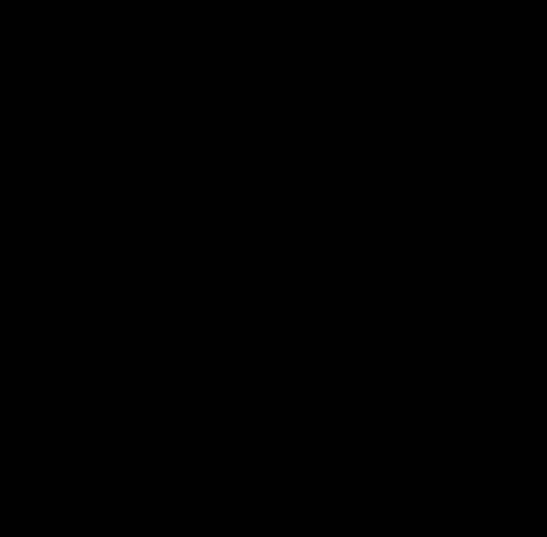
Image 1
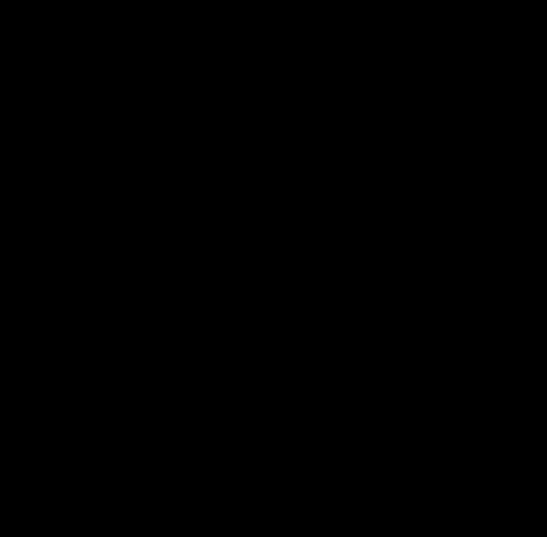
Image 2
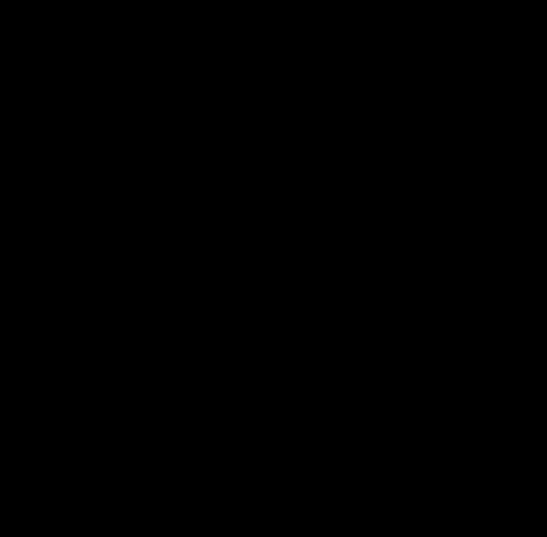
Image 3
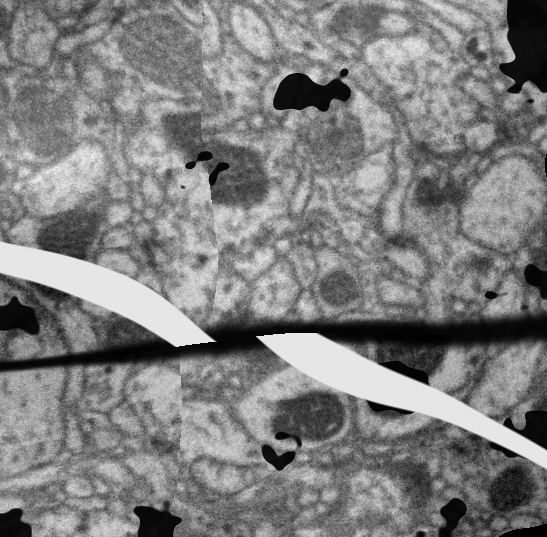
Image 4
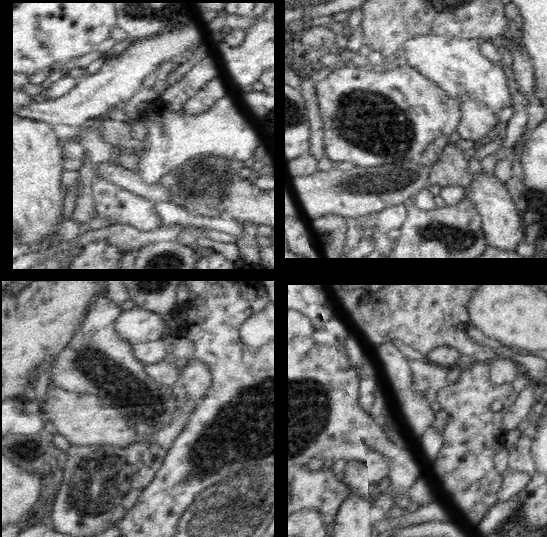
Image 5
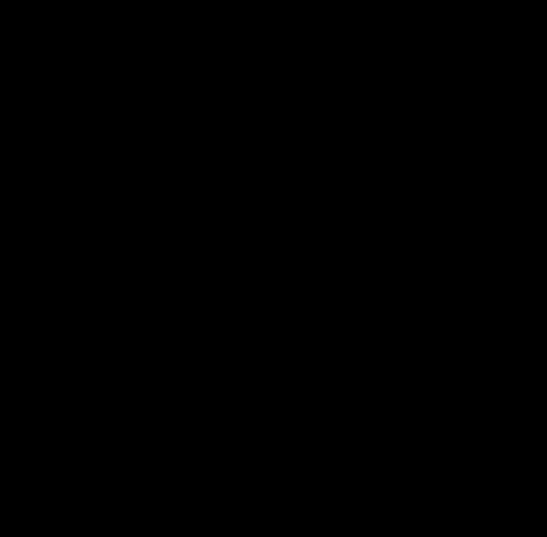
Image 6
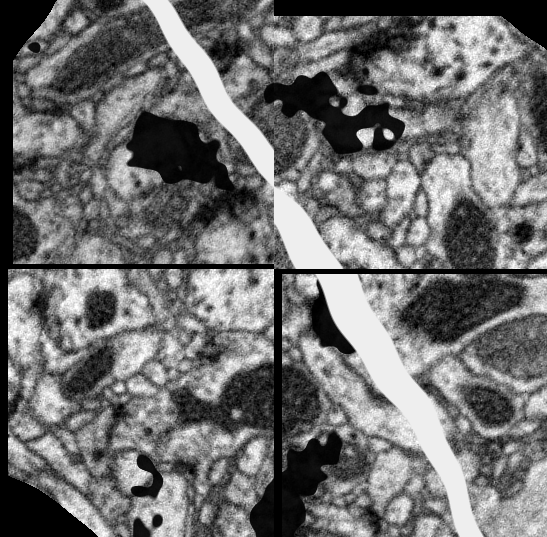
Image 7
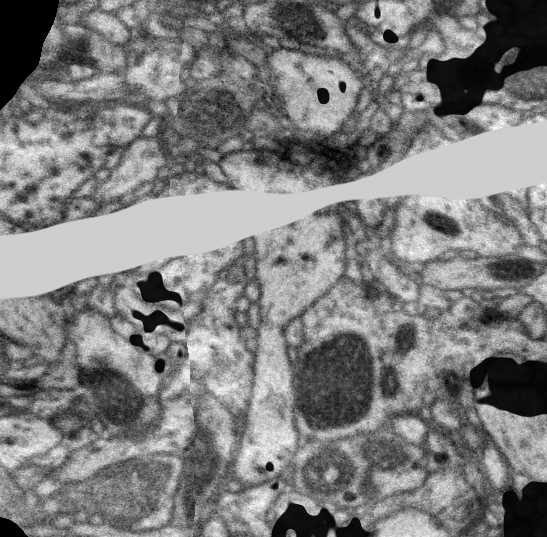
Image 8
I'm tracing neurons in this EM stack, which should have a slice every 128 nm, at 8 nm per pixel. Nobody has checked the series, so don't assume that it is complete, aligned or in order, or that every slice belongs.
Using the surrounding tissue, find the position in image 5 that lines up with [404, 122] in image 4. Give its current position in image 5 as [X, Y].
[429, 411]

